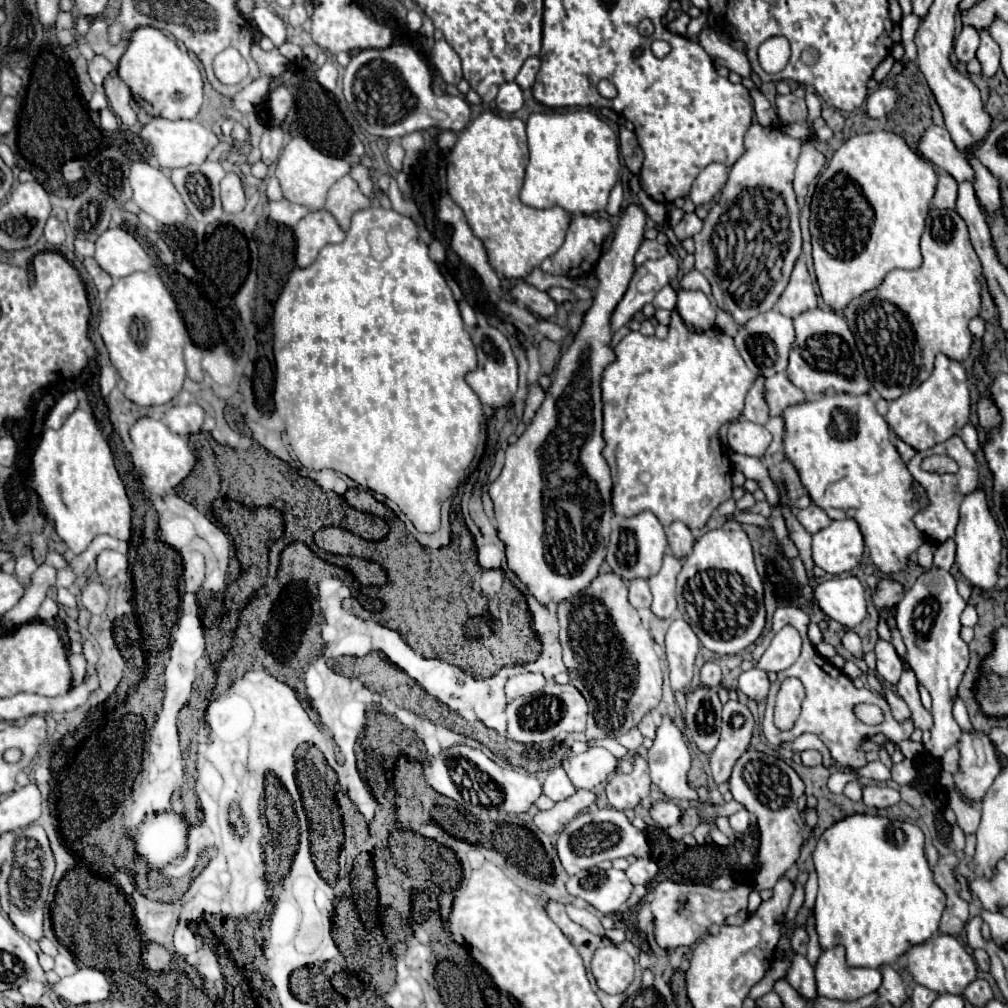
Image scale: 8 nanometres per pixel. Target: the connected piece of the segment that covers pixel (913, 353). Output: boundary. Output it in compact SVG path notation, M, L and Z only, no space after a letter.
M931 208L921 236L921 254L923 264L917 270L891 270L883 278L881 286L853 298L843 312L863 356L863 364L873 390L877 390L885 400L895 400L909 392L909 388L917 388L917 384L927 380L933 372L935 354L943 352L945 356L961 362L969 358L973 344L973 336L967 324L981 310L983 270L977 254L973 252L973 246L969 244L965 220L955 210Z

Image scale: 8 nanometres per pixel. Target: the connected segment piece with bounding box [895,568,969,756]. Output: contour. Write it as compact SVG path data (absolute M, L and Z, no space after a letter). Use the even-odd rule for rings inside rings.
M931 568L923 572L913 588L897 604L895 620L907 646L907 662L915 672L919 684L923 684L933 698L931 714L935 724L931 728L931 740L925 744L925 750L933 756L943 756L945 750L957 742L957 732L961 732L951 716L951 706L953 698L957 696L957 686L961 684L969 664L969 648L959 636L959 616L965 606L967 604L959 596L953 576L941 568Z

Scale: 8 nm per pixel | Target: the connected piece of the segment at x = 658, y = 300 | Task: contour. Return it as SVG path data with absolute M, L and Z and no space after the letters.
M665 286L657 292L657 296L653 298L653 306L655 308L665 308L665 310L673 310L677 306L677 292L671 286Z

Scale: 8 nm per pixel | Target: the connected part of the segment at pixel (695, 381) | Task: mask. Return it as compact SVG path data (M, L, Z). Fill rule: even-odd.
M677 310L671 312L671 322L669 322L669 336L665 340L659 340L655 336L641 336L641 332L629 332L617 346L615 346L615 362L609 364L603 372L603 380L601 380L601 390L603 390L603 437L606 446L603 449L603 457L609 464L612 481L613 481L613 512L621 514L621 516L635 516L643 510L651 510L663 526L671 524L673 520L681 520L683 524L687 524L691 530L695 528L703 528L709 520L709 516L713 514L713 510L731 498L731 464L725 450L719 444L719 428L725 422L731 422L735 418L739 418L743 414L743 400L745 394L749 390L749 386L753 384L755 376L753 372L749 372L749 368L745 366L735 342L731 336L723 334L721 330L707 330L707 332L691 332Z

